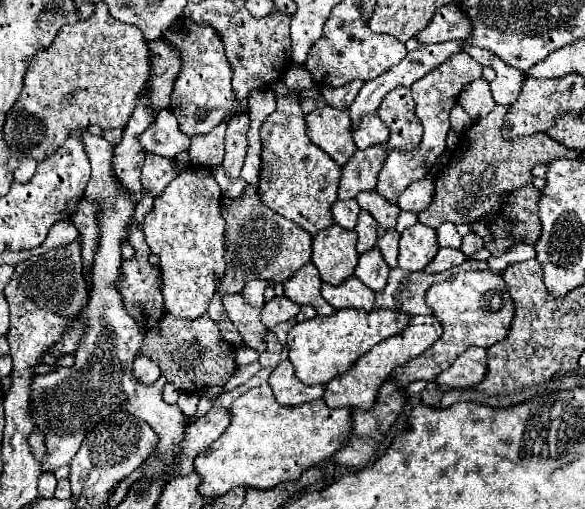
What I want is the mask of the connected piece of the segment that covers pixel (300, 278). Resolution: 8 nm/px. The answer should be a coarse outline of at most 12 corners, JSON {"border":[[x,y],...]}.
{"border":[[308,262],[284,284],[284,294],[320,316],[334,308],[320,296],[322,280]]}

